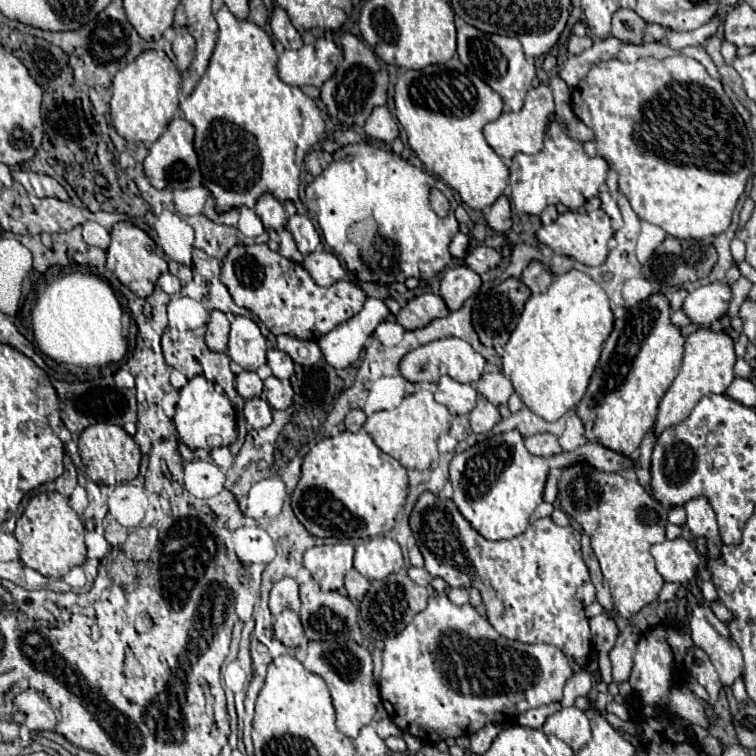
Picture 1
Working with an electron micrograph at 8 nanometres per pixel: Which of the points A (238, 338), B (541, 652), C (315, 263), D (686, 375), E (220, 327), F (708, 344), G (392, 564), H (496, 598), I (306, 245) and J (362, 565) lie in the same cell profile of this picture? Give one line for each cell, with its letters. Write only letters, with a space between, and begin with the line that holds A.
A
B
C
D F
E
G J
H
I

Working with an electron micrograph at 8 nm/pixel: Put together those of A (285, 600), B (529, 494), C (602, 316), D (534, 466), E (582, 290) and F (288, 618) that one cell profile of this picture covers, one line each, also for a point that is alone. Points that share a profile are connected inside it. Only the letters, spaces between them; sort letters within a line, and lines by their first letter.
A
B D
C E
F

